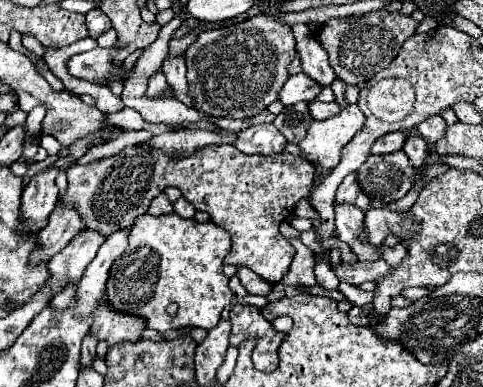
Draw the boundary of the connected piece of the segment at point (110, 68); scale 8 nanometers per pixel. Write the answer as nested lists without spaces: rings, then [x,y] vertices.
[[[94,48],[90,52],[82,52],[66,60],[68,74],[74,78],[84,78],[96,84],[110,84],[114,78],[120,76],[122,66],[112,64],[114,48]]]

